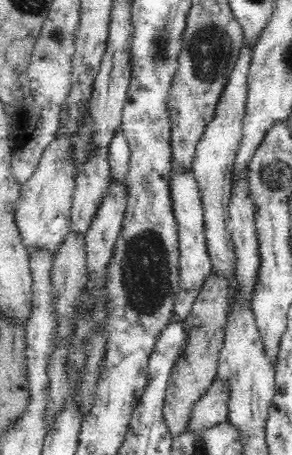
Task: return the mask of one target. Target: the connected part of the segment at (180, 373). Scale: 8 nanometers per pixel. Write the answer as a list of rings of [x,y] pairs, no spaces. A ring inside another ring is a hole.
[[[212,270],[206,277],[202,292],[196,296],[190,314],[184,321],[184,329],[188,333],[188,344],[172,368],[163,410],[165,421],[172,436],[186,432],[186,428],[190,424],[192,407],[216,381],[219,352],[223,347],[224,326],[226,326],[228,319],[228,301],[230,298],[231,282],[229,282],[228,277],[218,275],[216,271]]]

